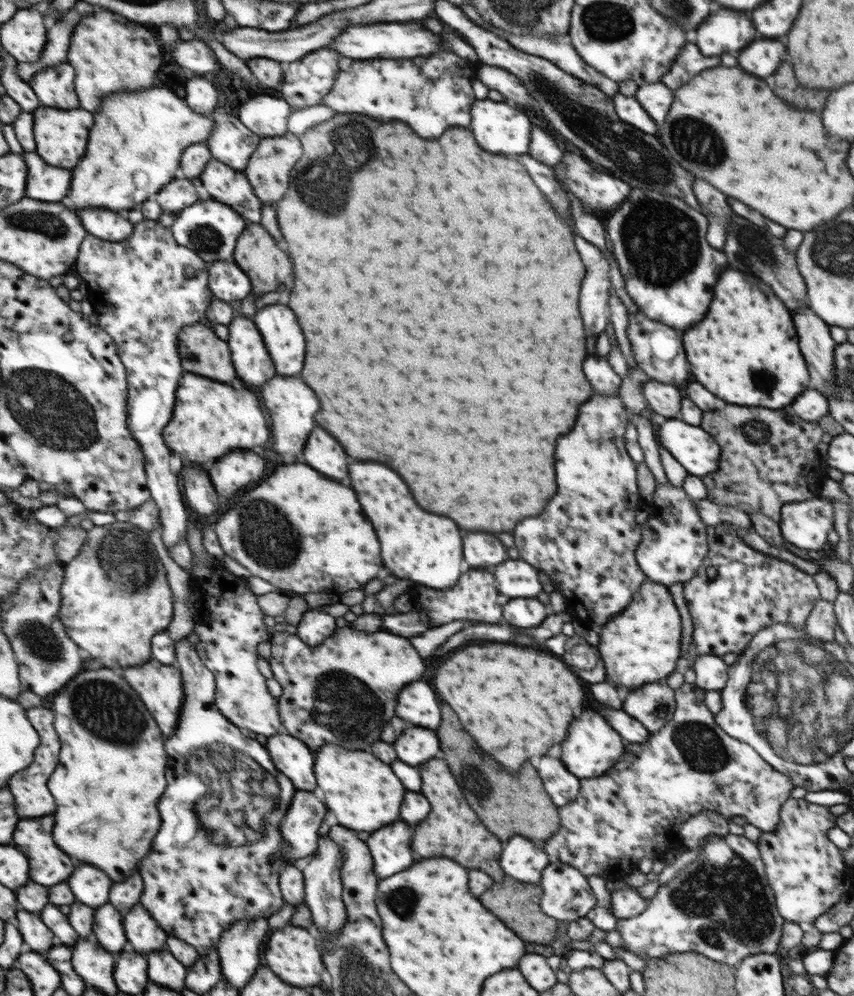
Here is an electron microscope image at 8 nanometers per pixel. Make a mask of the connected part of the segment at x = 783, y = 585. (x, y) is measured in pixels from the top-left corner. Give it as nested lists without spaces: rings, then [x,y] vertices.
[[[726,523],[708,526],[708,554],[694,578],[683,583],[685,599],[694,626],[692,638],[696,644],[698,656],[721,657],[730,652],[741,654],[756,634],[776,623],[788,623],[800,629],[805,626],[808,615],[821,598],[812,574],[801,571],[790,562],[755,550],[740,537],[739,528],[737,533],[729,526]]]

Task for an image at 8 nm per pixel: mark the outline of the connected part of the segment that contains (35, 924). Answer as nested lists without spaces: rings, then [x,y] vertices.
[[[21,908],[18,926],[25,936],[28,949],[47,953],[59,943],[59,940],[55,930],[50,928],[42,918],[43,916]]]

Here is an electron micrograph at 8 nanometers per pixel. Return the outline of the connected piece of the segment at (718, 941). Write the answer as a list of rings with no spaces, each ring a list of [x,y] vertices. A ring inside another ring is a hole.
[[[728,833],[726,836],[712,836],[698,860],[678,872],[668,884],[658,887],[656,895],[648,900],[642,914],[629,919],[617,919],[615,930],[620,933],[623,948],[644,960],[670,953],[698,953],[733,967],[738,966],[750,954],[775,953],[786,920],[775,903],[759,852],[759,845],[744,835]]]

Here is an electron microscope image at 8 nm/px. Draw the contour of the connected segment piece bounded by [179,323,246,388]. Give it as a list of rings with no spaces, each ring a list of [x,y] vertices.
[[[198,323],[184,327],[179,337],[183,363],[188,372],[226,382],[236,388],[246,386],[246,382],[240,380],[231,344],[222,340],[215,329]]]

